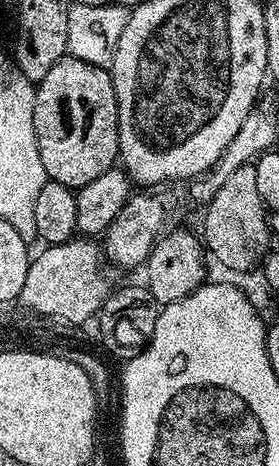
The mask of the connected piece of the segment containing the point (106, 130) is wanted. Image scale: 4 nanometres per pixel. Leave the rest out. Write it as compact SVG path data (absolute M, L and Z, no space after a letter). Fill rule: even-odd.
M68 55L60 57L35 85L35 139L39 147L39 159L43 159L45 176L58 181L74 191L81 189L91 179L99 179L119 161L119 123L117 122L117 100L112 72L106 66L83 63Z

